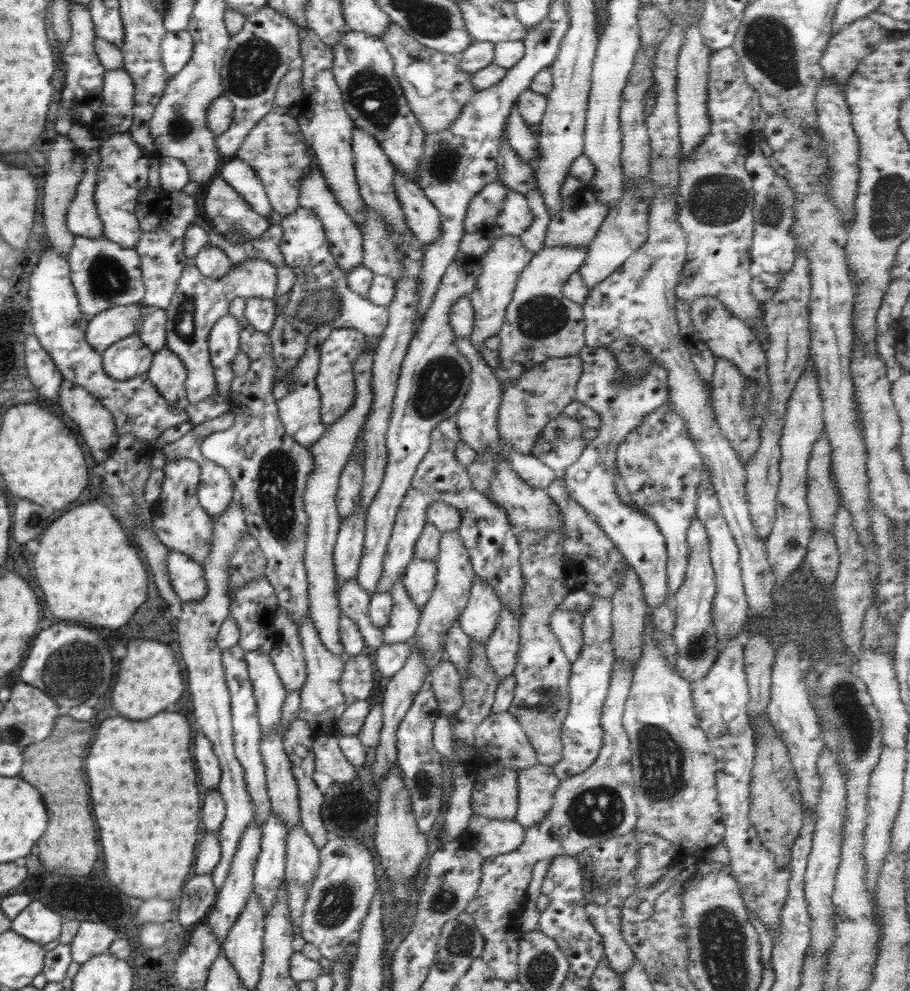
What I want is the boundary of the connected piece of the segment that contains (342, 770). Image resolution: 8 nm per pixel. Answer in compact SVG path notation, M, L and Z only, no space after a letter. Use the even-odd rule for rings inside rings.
M337 734L318 736L313 743L312 753L314 753L315 770L331 776L334 782L349 784L357 777L357 769L341 752Z

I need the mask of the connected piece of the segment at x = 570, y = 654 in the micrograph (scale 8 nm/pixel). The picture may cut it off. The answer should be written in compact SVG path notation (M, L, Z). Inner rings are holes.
M556 610L550 617L551 631L556 635L564 654L570 662L574 662L583 645L582 612L573 610Z

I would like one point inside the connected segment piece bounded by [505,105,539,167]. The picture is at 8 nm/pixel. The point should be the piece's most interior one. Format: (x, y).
(519, 136)

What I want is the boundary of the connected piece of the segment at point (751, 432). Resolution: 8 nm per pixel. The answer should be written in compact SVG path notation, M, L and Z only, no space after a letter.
M725 358L715 359L715 369L711 378L711 406L722 434L729 440L737 457L743 465L752 458L760 446L760 426L758 418L752 418L749 410L743 405L742 397L745 389L745 378L732 361Z

